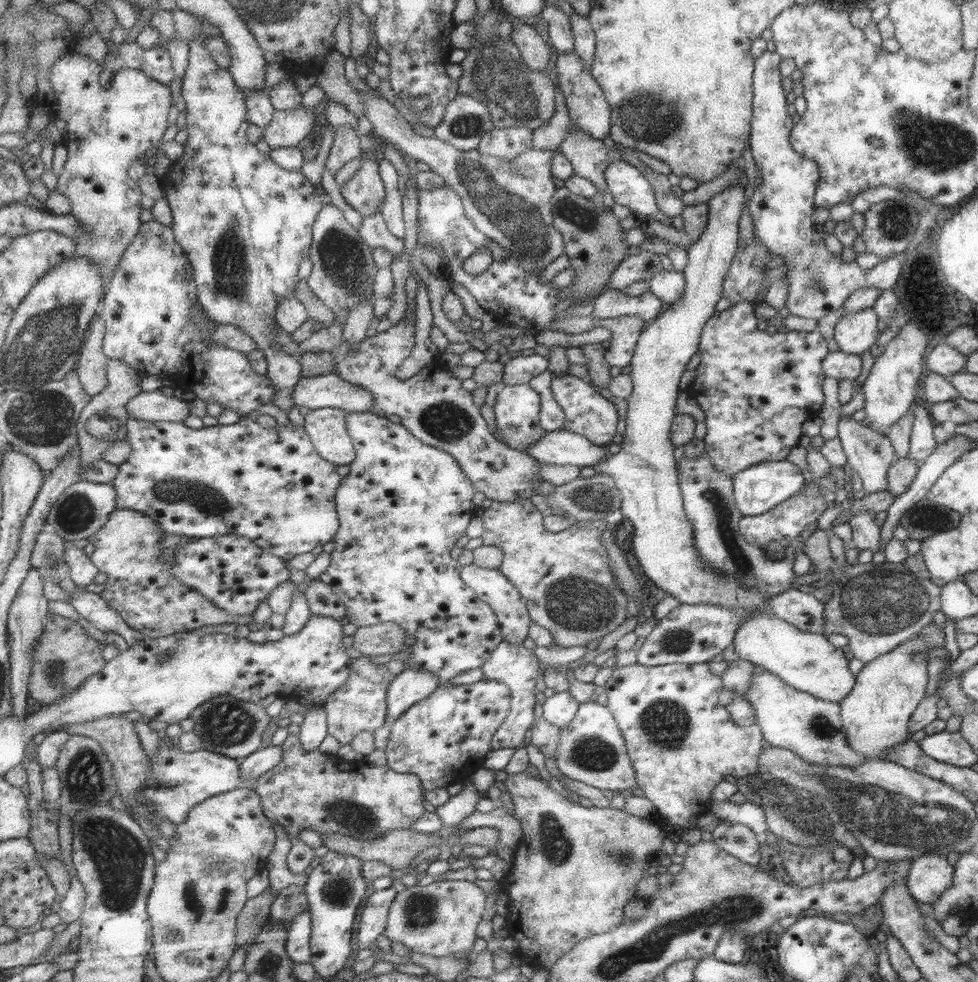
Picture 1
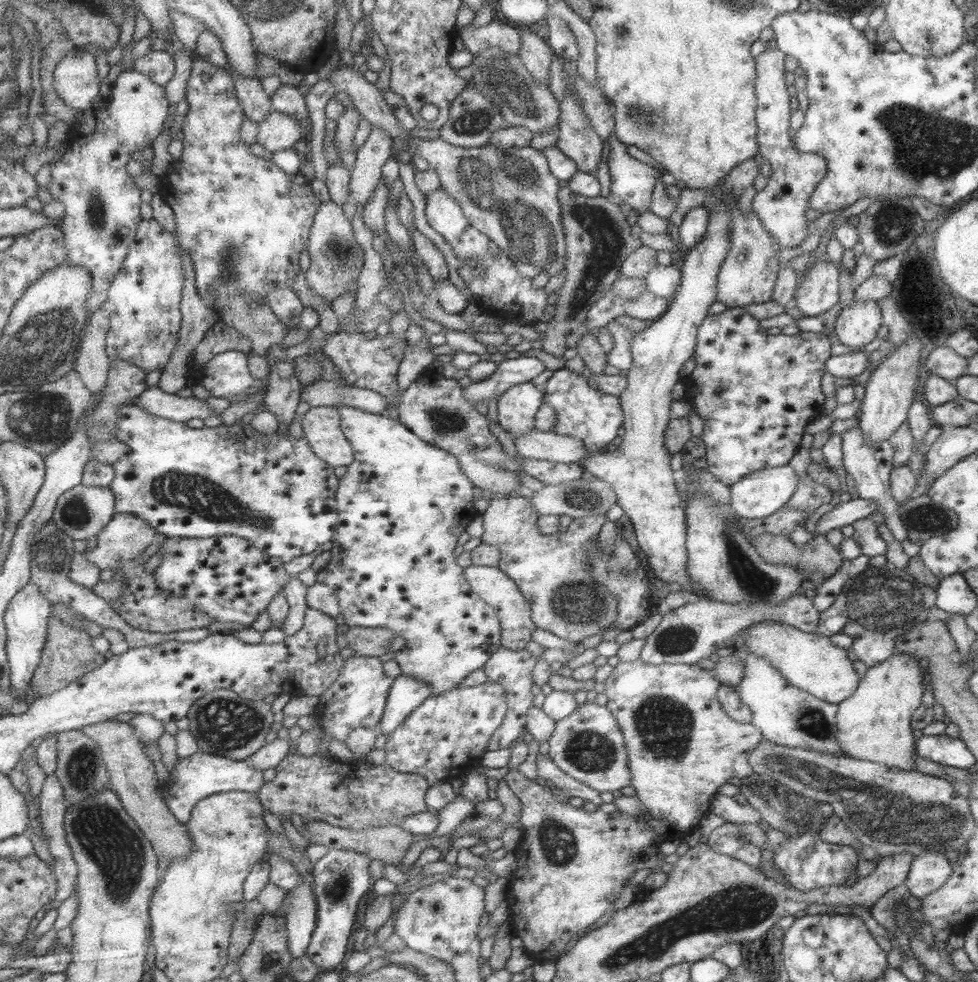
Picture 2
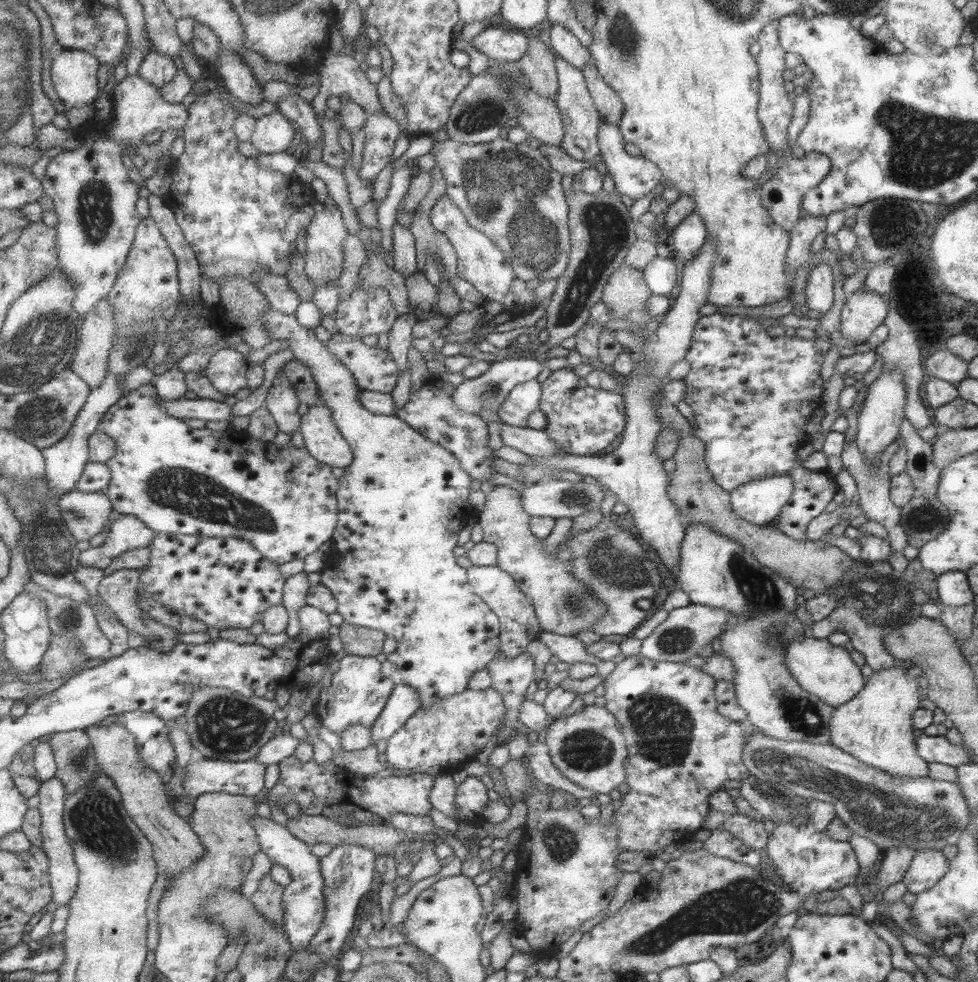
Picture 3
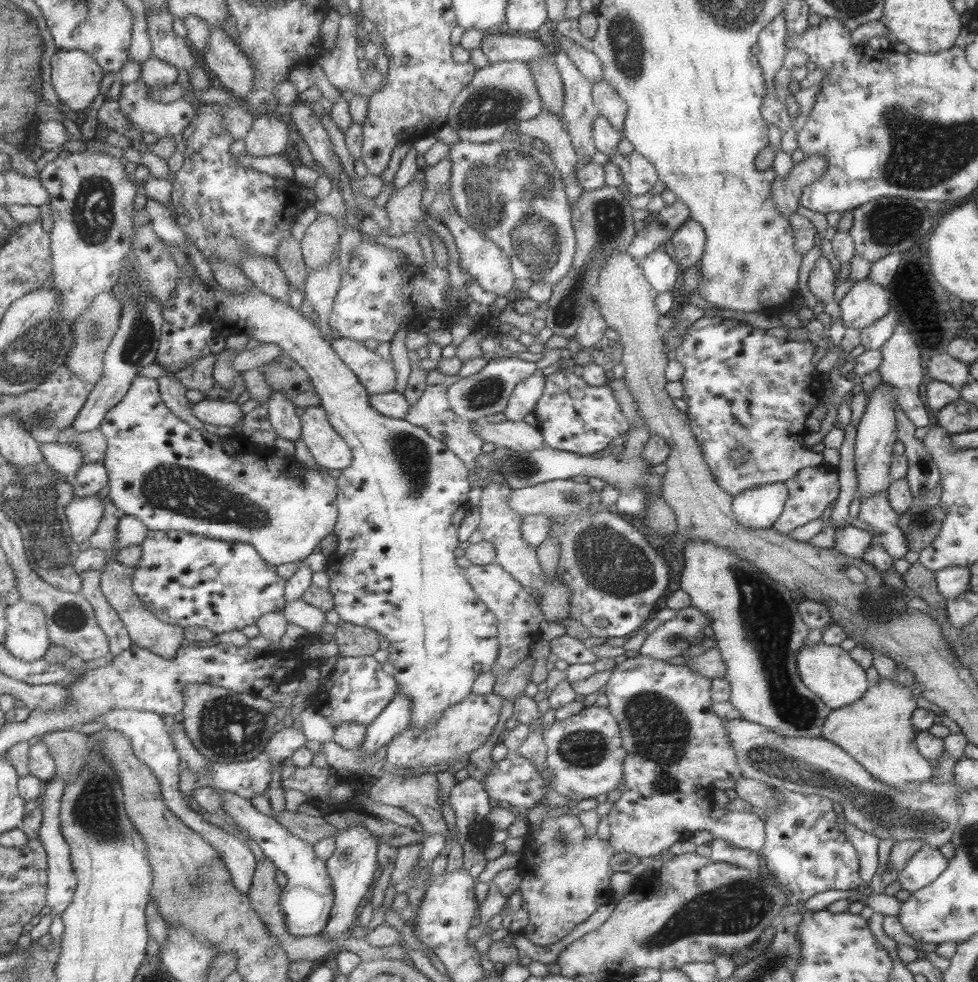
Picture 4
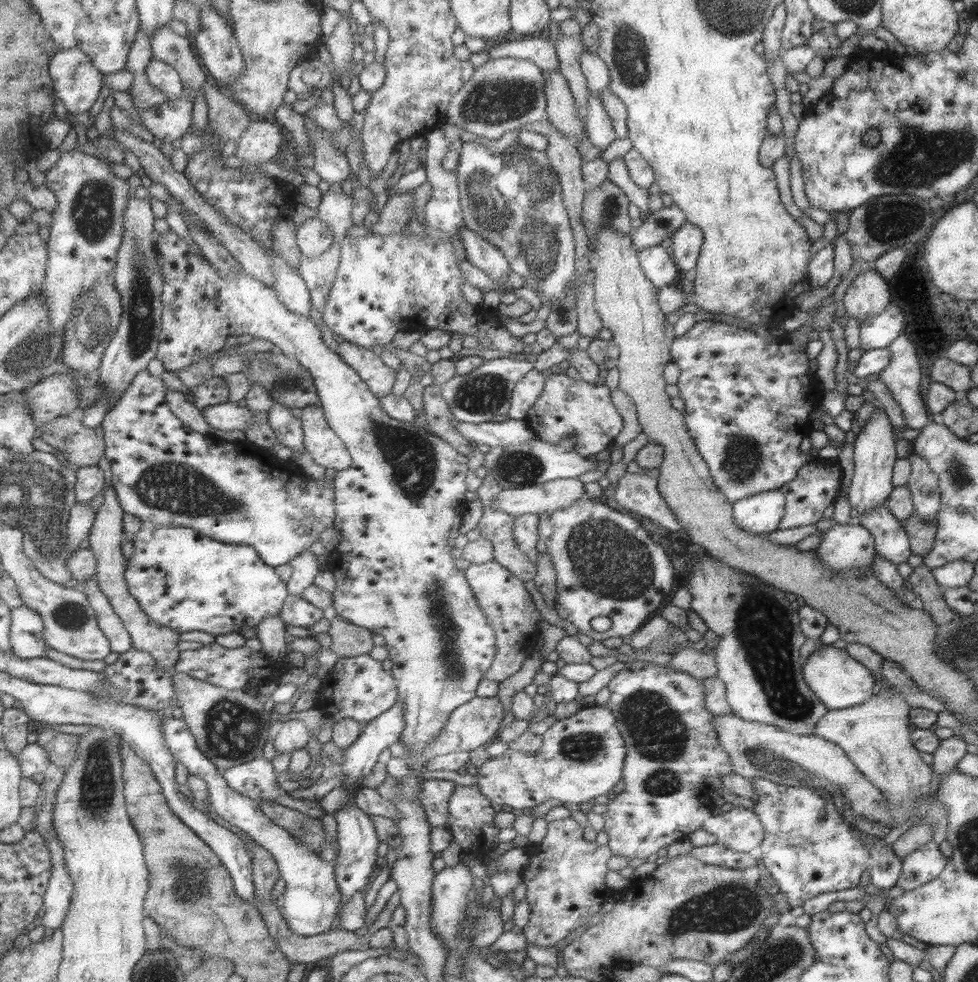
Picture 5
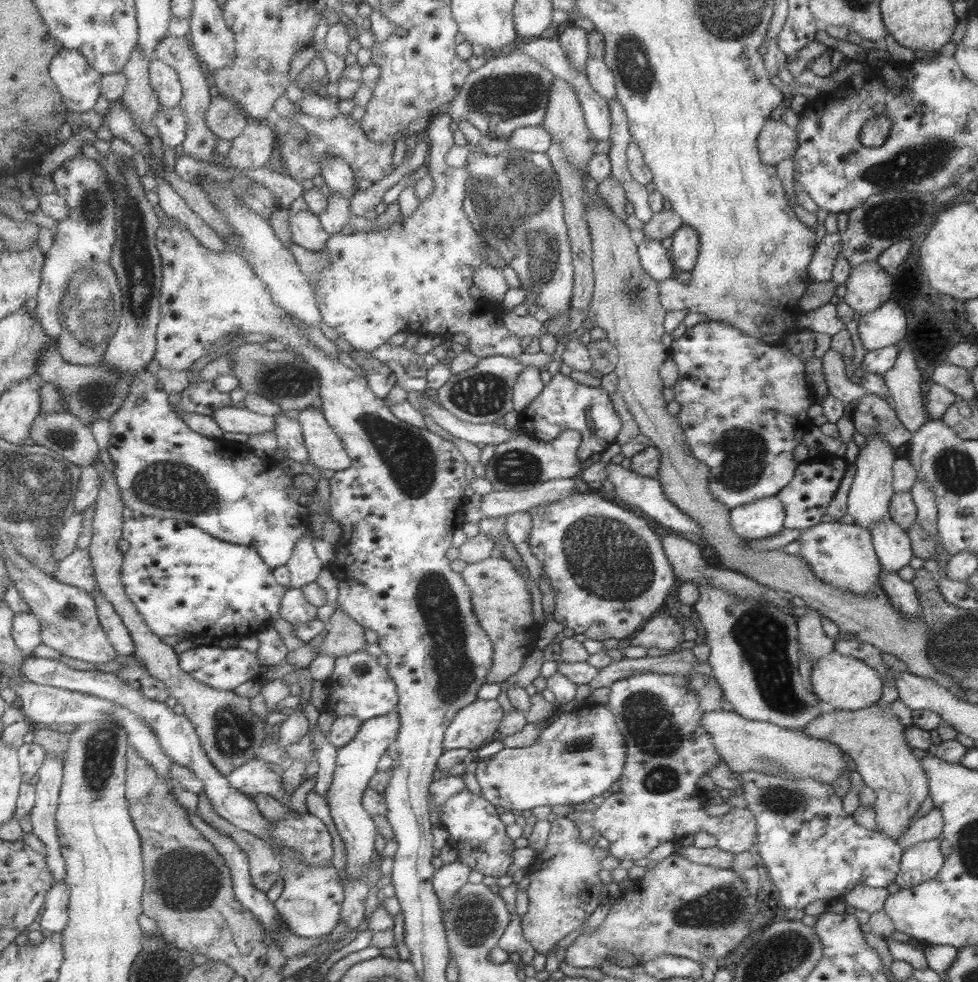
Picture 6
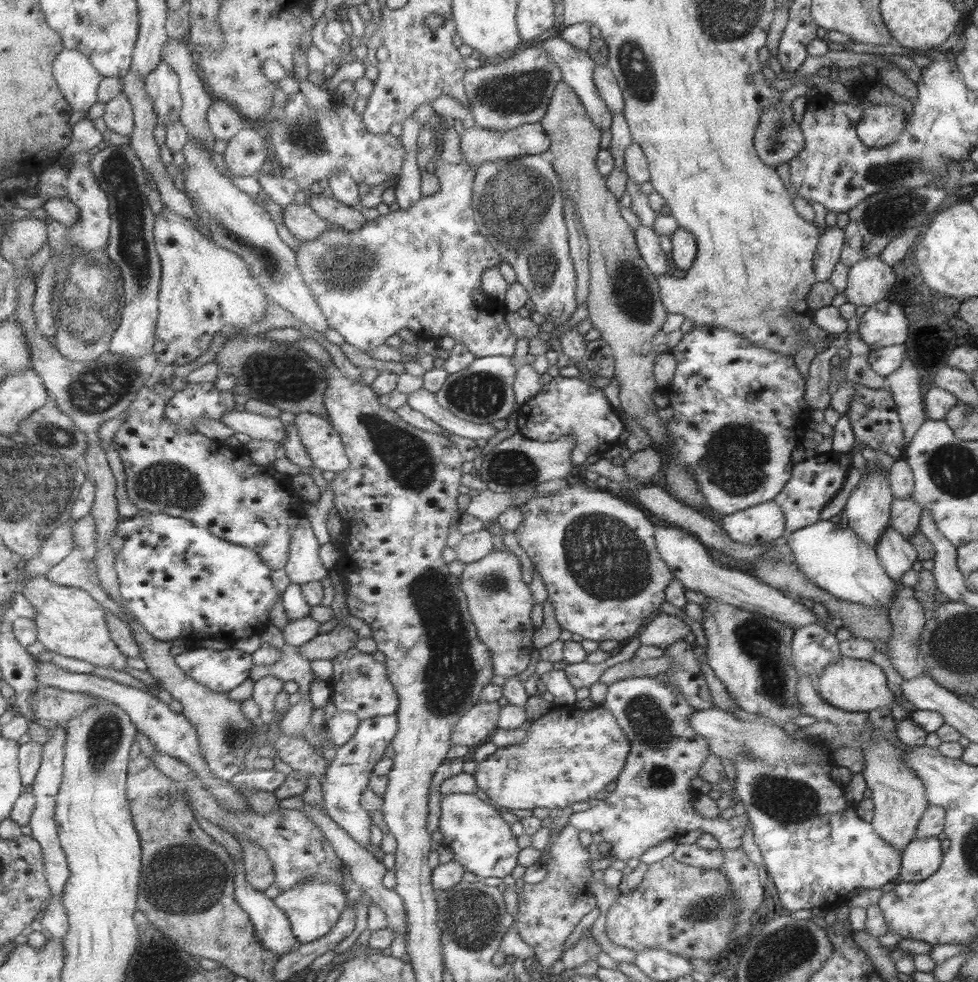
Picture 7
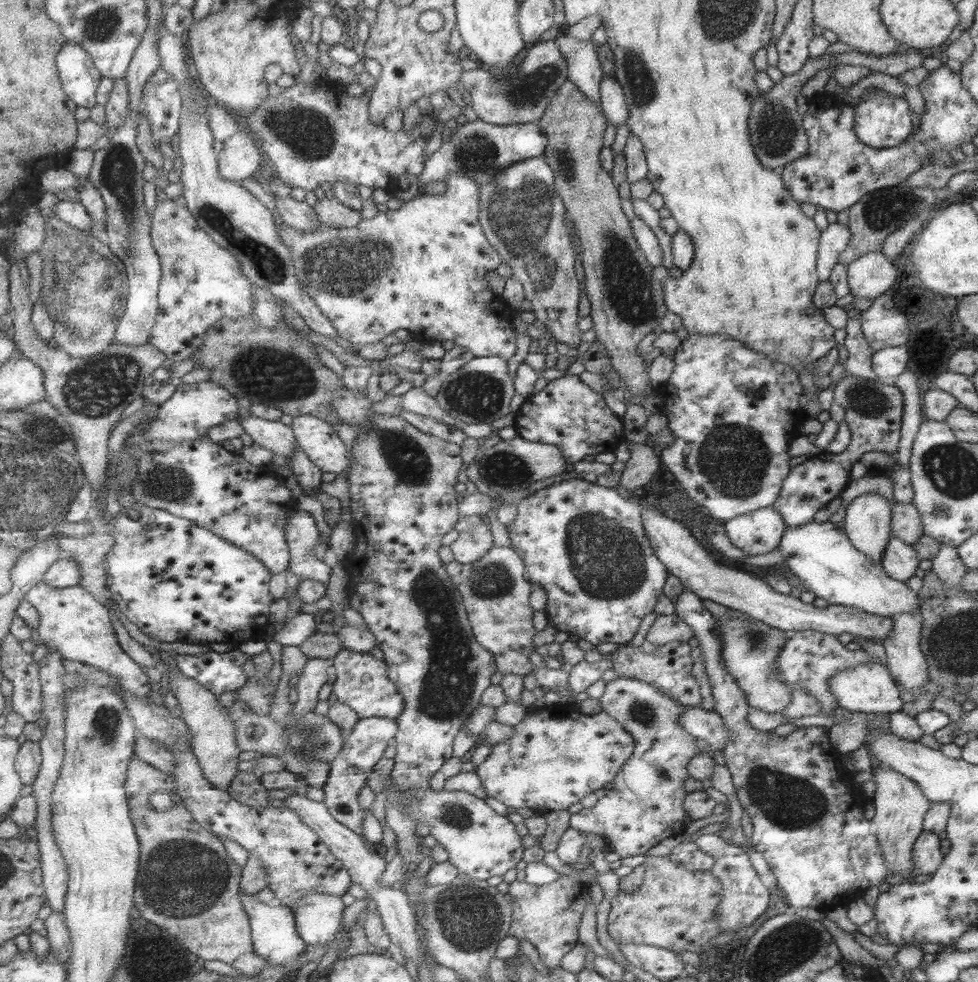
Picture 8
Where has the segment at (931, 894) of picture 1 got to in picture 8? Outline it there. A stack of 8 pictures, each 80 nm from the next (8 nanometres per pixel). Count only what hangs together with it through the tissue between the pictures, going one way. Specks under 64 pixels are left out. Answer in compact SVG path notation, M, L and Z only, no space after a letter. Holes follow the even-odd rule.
M921 831L912 844L912 874L932 874L942 863L944 854L939 850L939 836L930 831Z

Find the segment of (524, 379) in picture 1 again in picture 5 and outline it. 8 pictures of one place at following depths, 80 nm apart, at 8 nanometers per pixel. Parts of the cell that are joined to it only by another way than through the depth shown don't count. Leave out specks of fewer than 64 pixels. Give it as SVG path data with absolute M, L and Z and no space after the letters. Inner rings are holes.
M494 354L486 356L481 368L465 375L454 376L443 385L444 397L451 412L459 422L479 424L491 422L493 416L508 415L512 406L512 396L520 380L535 368L534 359L498 358Z

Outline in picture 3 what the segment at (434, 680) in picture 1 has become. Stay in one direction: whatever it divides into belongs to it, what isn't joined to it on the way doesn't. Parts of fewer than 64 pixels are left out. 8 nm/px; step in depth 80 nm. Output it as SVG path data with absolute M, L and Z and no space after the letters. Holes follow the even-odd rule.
M397 681L385 710L372 726L373 744L380 740L388 742L420 708L422 696L418 690L405 681Z

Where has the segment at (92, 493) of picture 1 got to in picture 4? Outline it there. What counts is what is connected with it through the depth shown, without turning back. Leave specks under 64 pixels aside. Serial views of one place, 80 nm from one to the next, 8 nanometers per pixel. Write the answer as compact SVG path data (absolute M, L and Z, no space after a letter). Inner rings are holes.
M75 495L67 505L66 515L70 522L72 539L77 543L88 541L100 527L102 518L105 516L106 499L97 495Z

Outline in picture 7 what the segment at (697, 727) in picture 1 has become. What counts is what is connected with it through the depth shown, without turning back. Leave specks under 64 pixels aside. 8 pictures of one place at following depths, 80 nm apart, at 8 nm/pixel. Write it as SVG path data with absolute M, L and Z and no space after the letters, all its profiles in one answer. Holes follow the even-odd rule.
M661 675L623 678L606 685L606 695L601 706L608 709L615 717L616 723L623 729L625 736L632 742L624 768L617 776L615 789L597 806L591 806L583 812L573 812L570 824L573 828L588 831L591 835L599 834L602 840L609 843L610 852L617 860L638 859L647 848L655 846L661 840L677 838L692 830L701 830L711 834L718 841L718 848L735 850L741 848L741 836L748 825L746 814L733 816L727 820L703 818L695 812L693 799L697 792L691 789L691 780L696 778L703 760L709 757L709 748L704 736L698 735L690 725L690 716L694 708L687 704L682 692L677 687L664 681Z

